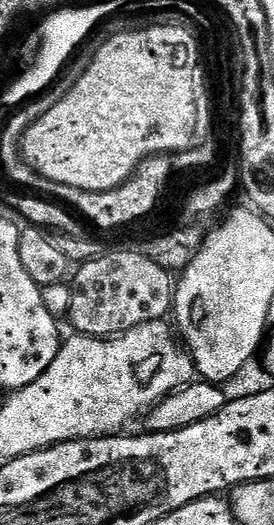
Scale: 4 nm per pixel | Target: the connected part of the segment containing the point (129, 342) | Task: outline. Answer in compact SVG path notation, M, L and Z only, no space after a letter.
M155 320L115 338L72 334L69 340L67 337L61 343L54 362L50 362L48 369L37 380L30 382L34 402L40 408L46 404L48 410L48 414L40 418L40 440L53 440L46 442L46 448L62 444L62 436L68 440L90 440L123 433L131 420L139 416L141 419L158 401L165 400L170 393L183 388L193 379L194 365L189 353L172 341L173 329L168 329L166 325L164 320Z

